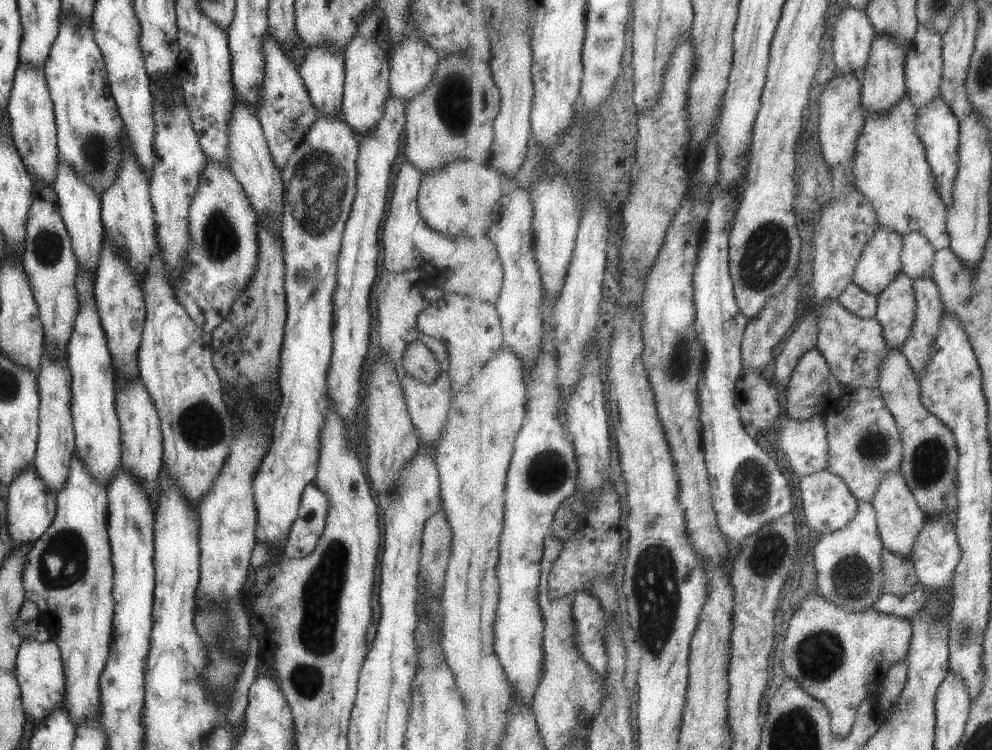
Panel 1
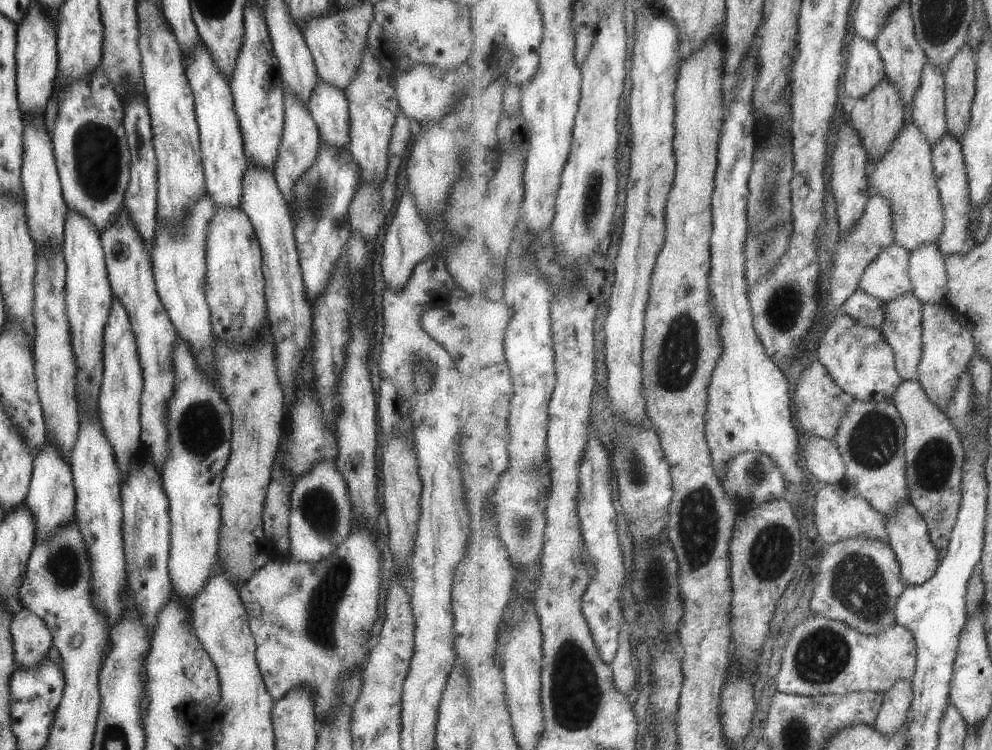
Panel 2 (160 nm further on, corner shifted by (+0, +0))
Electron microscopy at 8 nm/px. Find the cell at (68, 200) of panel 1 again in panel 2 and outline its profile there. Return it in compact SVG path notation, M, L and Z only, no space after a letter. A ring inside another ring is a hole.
M68 210L62 230L61 249L66 268L64 307L76 366L74 374L76 403L78 408L95 409L103 372L103 327L112 303L112 292L106 275L99 232L87 219Z

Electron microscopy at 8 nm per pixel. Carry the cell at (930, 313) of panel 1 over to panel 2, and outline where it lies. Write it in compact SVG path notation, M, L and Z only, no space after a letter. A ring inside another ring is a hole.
M925 305L922 308L924 349L919 365L919 382L931 402L947 413L951 399L976 352L974 334L959 322L945 305Z

